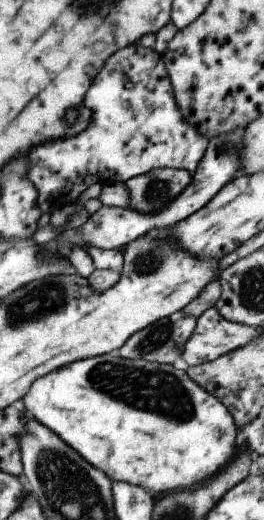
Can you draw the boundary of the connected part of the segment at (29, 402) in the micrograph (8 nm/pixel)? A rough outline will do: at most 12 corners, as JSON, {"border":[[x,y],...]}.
{"border":[[118,350],[20,407],[110,480],[217,475],[232,414],[190,366]]}

